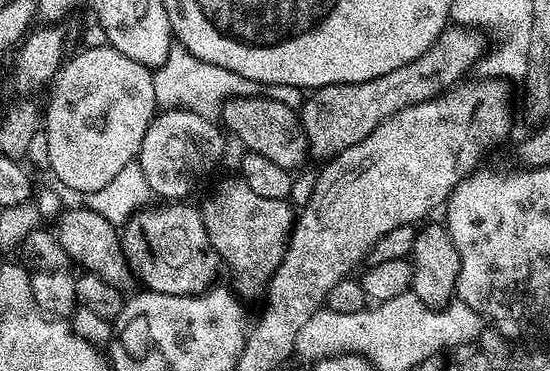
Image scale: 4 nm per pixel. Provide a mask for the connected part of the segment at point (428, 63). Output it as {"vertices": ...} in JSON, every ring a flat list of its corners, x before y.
{"vertices":[[453,24,436,38,435,44,427,52,411,60,410,64,395,68,394,72,384,73,383,76,373,77,367,81,340,82,337,85,318,87,312,91,310,93,312,95,310,97,308,95,302,103,299,114,305,134,308,136,310,155,323,160,322,162,331,160,347,148,361,143,383,120,389,119,395,112,426,102,455,86,456,82,465,76,463,74,468,69,470,71,484,55,483,38,482,31,474,27]]}

